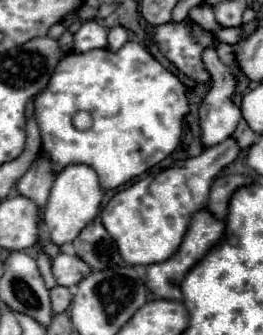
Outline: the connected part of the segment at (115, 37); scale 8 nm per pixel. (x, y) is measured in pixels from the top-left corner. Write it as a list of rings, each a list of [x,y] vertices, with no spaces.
[[[116,26],[116,28],[110,28],[110,30],[108,30],[108,50],[110,50],[110,52],[120,50],[126,40],[128,40],[128,30],[126,30],[126,28]]]

